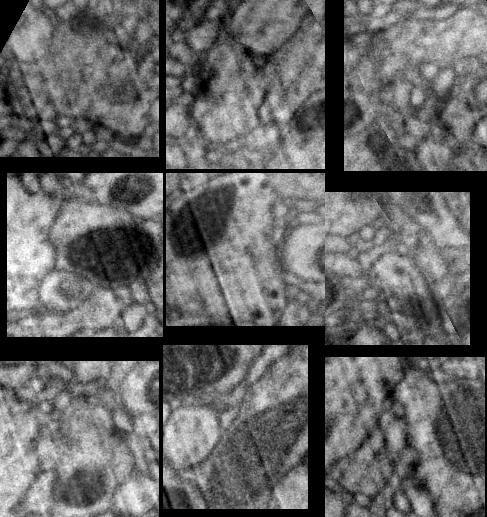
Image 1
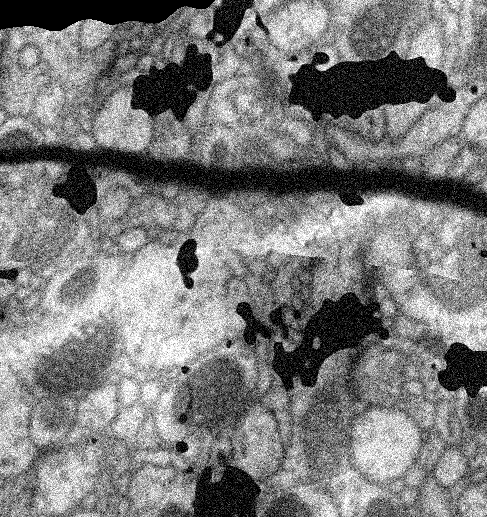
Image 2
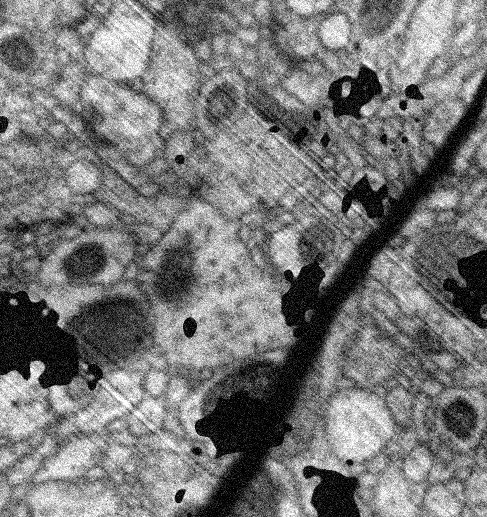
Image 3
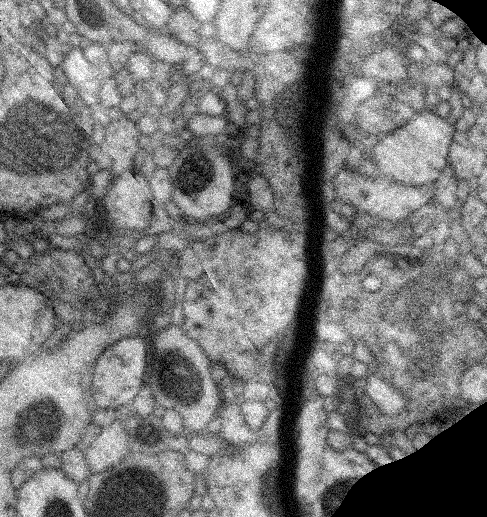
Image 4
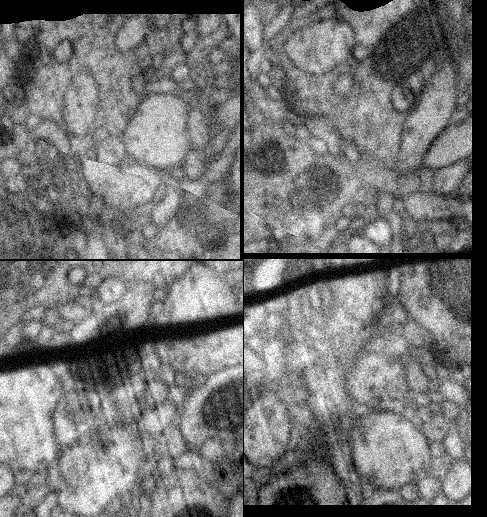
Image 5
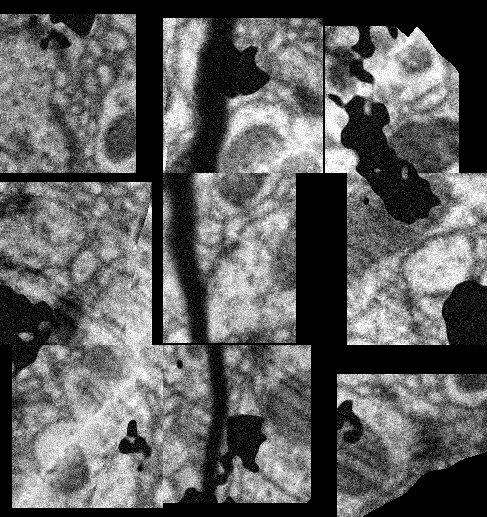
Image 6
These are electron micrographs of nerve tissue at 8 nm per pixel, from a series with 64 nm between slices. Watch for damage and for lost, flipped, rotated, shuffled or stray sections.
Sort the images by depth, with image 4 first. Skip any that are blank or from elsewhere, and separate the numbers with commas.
4, 5, 2, 3, 1, 6

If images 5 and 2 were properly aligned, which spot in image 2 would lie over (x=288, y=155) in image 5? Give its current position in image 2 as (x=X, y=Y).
(x=270, y=146)

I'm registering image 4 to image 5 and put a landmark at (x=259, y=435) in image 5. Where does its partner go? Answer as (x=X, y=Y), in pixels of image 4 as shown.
(x=117, y=387)

